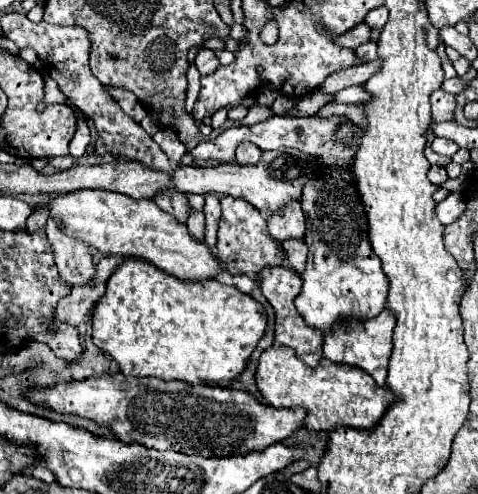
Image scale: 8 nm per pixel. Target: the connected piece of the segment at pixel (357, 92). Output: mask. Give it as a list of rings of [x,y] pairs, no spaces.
[[[346,87],[336,93],[336,103],[368,103],[372,95],[364,87]]]

